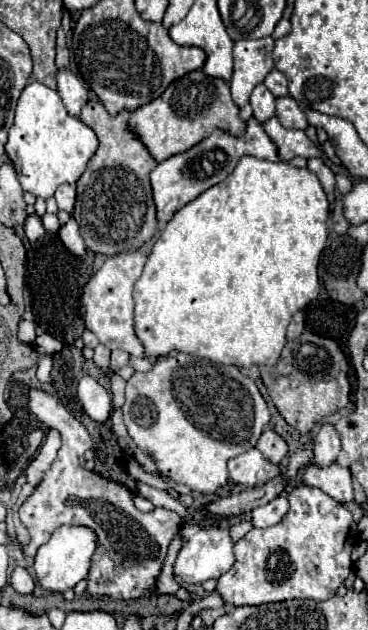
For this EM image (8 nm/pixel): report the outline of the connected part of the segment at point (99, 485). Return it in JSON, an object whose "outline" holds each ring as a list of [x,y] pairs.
{"outline":[[[31,388],[29,408],[39,422],[61,432],[63,446],[59,448],[57,458],[45,472],[43,480],[19,508],[21,524],[31,536],[23,552],[27,556],[35,556],[37,548],[49,540],[55,528],[63,524],[87,526],[97,536],[97,550],[91,558],[91,572],[87,574],[87,592],[113,600],[131,600],[149,594],[163,568],[167,546],[179,532],[181,518],[165,508],[155,508],[149,514],[139,512],[133,504],[135,494],[131,490],[85,470],[85,452],[93,447],[91,436],[57,398],[43,390]]]}

